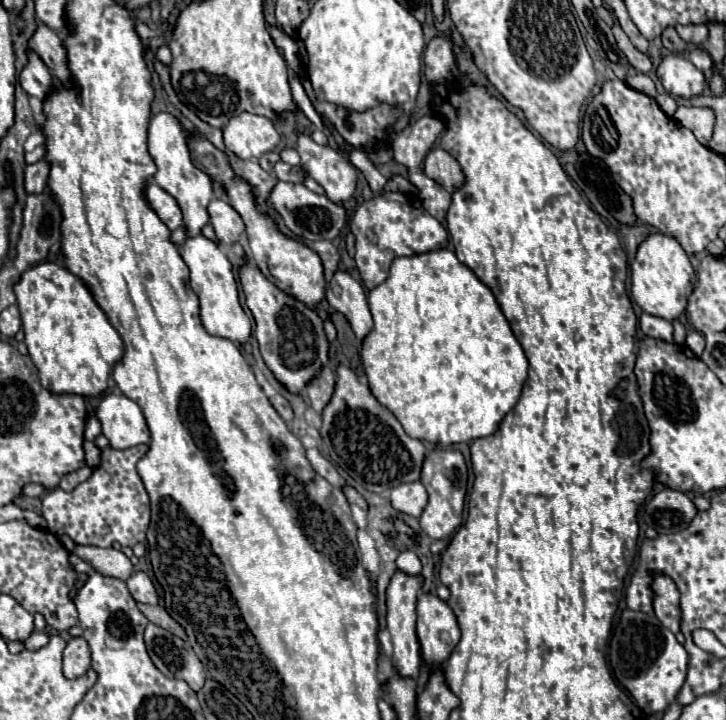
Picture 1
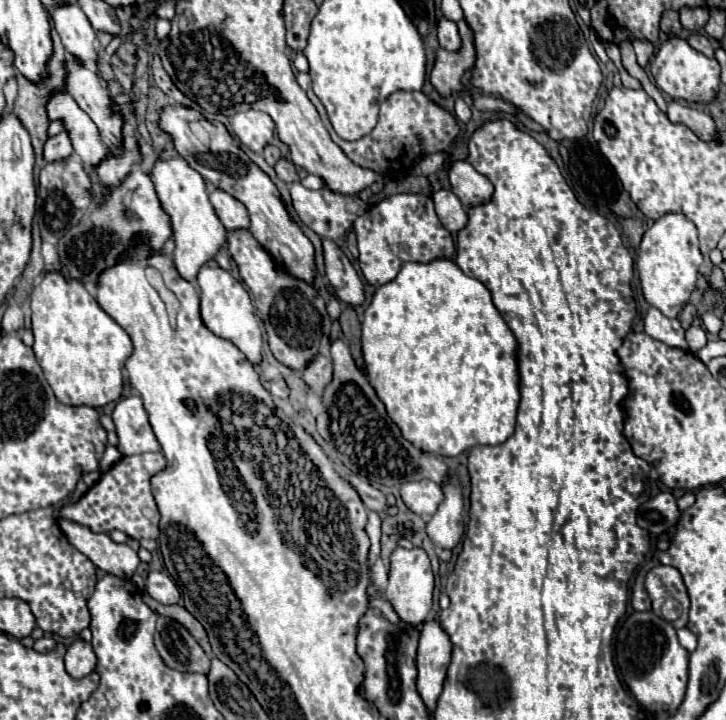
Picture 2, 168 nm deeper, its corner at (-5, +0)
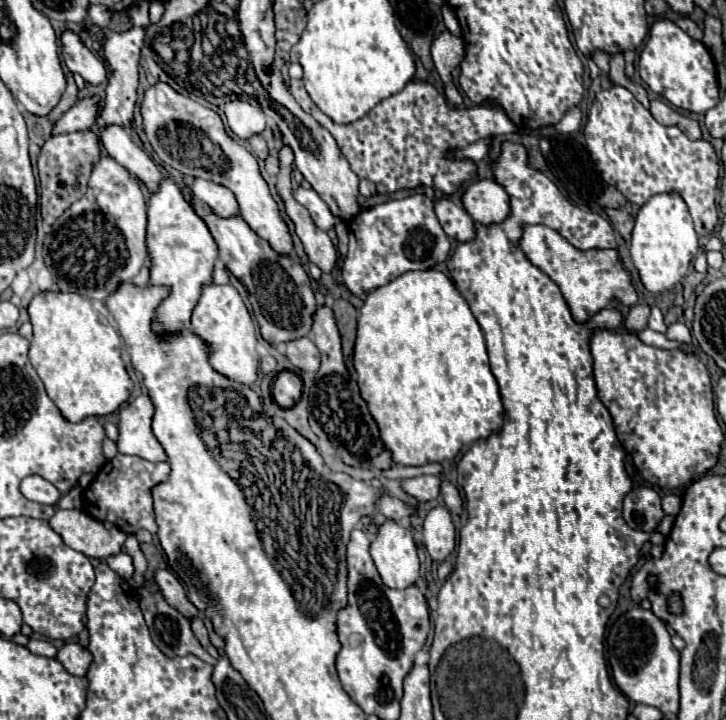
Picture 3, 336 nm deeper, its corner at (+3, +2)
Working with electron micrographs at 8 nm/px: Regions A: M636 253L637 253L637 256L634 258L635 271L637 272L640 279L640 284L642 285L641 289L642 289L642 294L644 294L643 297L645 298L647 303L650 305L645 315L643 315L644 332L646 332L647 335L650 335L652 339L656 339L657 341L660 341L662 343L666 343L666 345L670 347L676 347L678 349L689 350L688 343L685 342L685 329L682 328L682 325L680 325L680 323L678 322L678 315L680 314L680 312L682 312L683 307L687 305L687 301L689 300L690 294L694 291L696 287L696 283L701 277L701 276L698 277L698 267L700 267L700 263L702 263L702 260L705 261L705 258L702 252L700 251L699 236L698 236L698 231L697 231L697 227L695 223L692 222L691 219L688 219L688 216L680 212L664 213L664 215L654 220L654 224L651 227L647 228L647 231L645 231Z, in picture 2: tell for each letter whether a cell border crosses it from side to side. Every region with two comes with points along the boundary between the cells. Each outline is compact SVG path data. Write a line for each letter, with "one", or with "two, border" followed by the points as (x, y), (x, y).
A: two, border (650, 306), (655, 306), (670, 318), (677, 318)

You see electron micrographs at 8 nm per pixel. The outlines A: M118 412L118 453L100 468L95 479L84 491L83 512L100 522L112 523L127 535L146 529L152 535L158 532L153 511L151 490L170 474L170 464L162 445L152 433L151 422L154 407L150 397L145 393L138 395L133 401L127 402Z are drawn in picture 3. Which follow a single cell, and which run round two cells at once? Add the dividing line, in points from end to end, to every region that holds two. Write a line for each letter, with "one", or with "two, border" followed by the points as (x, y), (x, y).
A: two, border (118, 452), (134, 454), (152, 461), (166, 461)

